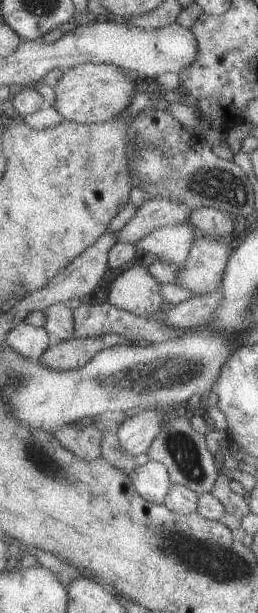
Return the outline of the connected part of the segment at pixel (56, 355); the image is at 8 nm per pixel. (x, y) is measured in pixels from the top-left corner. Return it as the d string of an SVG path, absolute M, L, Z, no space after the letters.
M116 334L72 338L50 346L40 361L52 369L82 369L102 350L124 344L133 346L138 343Z

